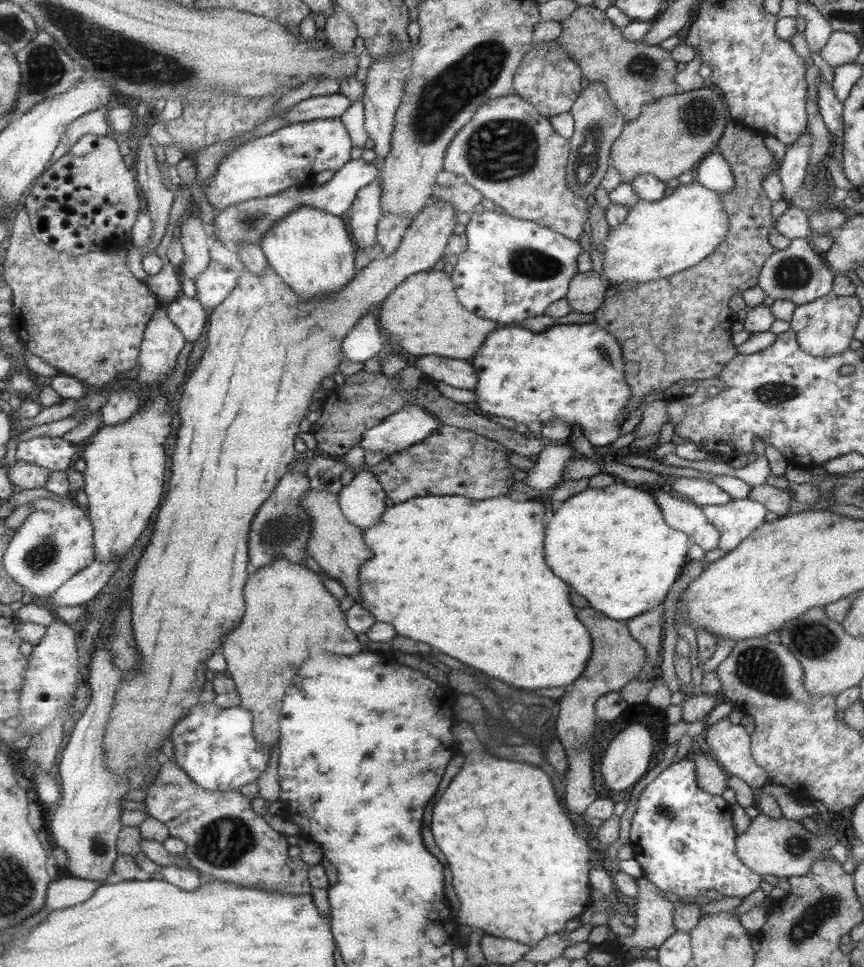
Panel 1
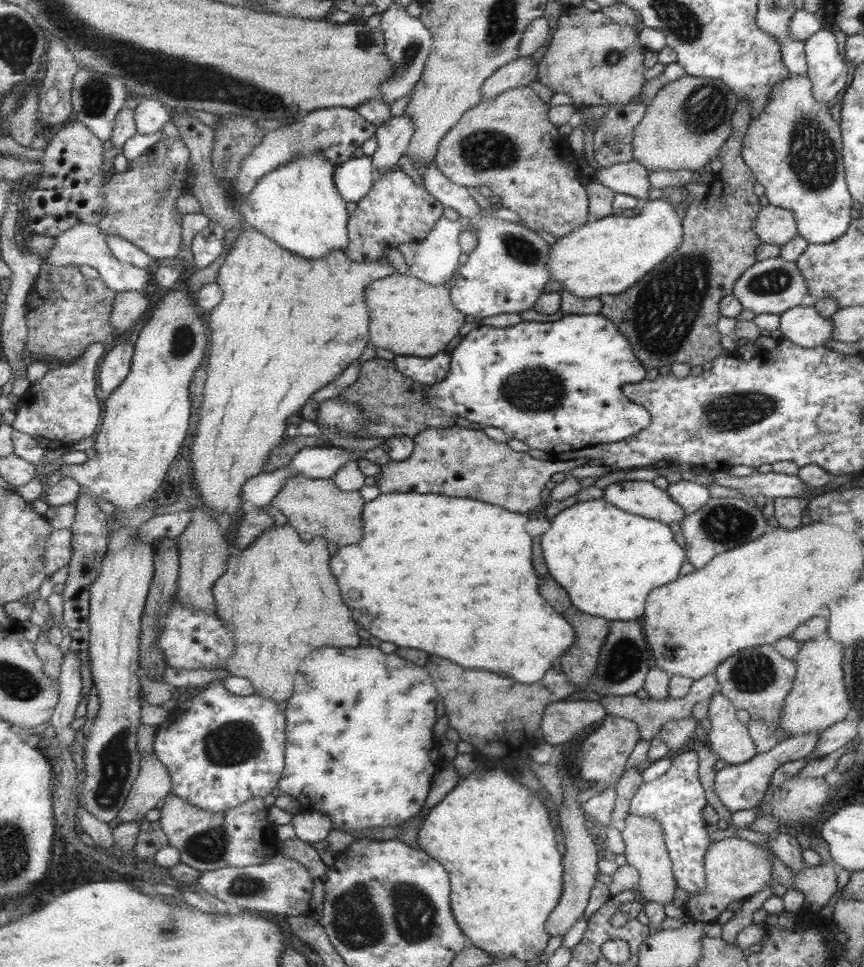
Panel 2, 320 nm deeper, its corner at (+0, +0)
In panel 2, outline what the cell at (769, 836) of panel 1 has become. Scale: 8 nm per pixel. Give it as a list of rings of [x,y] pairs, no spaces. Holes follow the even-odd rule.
[[[735,836],[712,842],[704,854],[704,889],[689,893],[683,906],[689,921],[715,922],[729,902],[744,901],[771,884],[772,856],[771,851],[764,850],[763,846],[756,846],[756,843]]]

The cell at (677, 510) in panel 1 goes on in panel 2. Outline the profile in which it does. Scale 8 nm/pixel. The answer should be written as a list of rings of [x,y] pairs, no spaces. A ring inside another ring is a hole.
[[[621,481],[603,487],[602,491],[605,502],[629,514],[657,519],[666,525],[684,518],[684,511],[667,491],[655,487],[651,481]]]

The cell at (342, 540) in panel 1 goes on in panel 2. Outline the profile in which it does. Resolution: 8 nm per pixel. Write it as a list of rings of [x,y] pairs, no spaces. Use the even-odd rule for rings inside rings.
[[[293,475],[285,481],[285,486],[273,499],[276,507],[294,529],[299,539],[309,542],[313,537],[328,539],[331,546],[339,547],[345,544],[355,544],[361,540],[363,526],[364,502],[358,491],[343,492],[339,490],[332,479],[305,478]]]

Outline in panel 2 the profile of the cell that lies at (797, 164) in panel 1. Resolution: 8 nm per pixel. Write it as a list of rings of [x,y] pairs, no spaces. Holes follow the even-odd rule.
[[[821,28],[804,41],[806,77],[812,81],[817,102],[827,103],[839,90],[846,88],[847,66],[841,58],[833,34]]]

